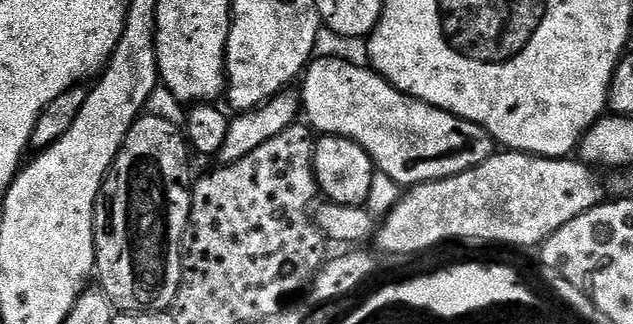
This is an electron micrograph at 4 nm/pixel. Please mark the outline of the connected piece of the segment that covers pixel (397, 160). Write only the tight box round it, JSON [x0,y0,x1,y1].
[300,55,494,187]

